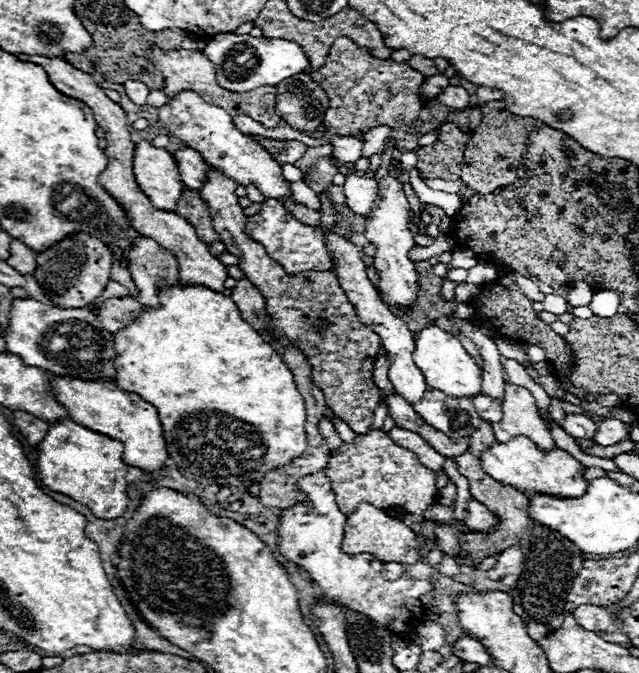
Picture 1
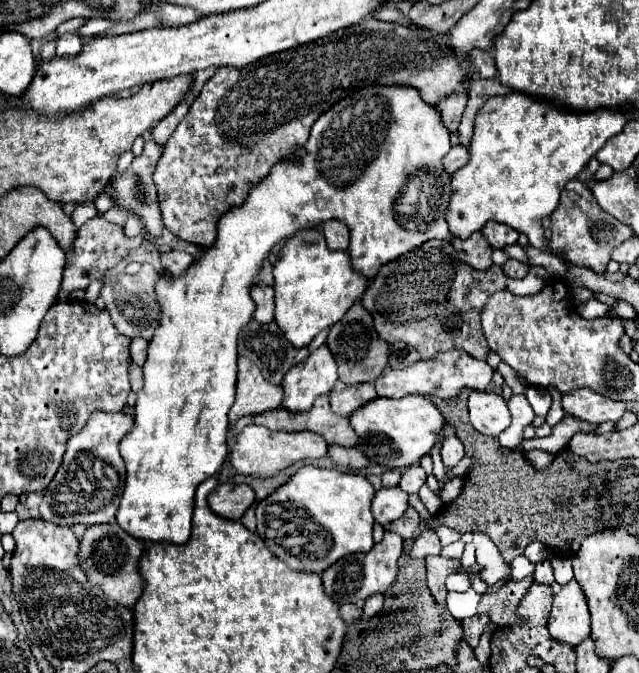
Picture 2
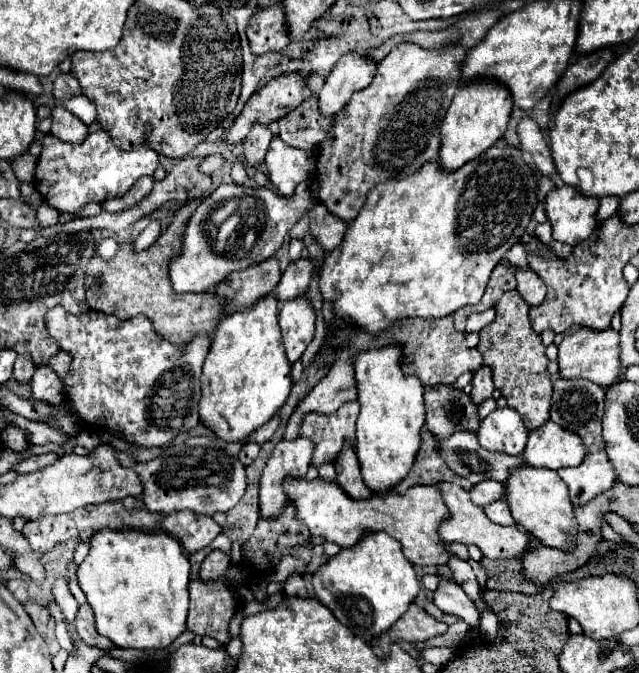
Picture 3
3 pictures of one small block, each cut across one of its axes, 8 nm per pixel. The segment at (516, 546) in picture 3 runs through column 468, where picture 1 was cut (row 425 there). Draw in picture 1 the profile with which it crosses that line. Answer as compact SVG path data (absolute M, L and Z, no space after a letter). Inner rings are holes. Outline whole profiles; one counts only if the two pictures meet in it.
M508 384L506 408L502 410L504 410L502 424L494 428L498 442L508 442L514 436L526 436L534 440L534 444L544 452L550 452L554 448L554 440L546 430L536 408L536 400L528 388Z

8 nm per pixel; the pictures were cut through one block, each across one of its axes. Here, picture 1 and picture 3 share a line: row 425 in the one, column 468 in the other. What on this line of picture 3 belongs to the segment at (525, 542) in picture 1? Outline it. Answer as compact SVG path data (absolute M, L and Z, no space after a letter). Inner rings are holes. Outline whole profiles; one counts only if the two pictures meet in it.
M424 426L422 428L422 442L420 442L420 450L416 454L416 464L412 464L412 470L408 472L408 476L398 482L392 492L394 494L404 494L410 486L416 486L416 484L434 484L434 482L440 482L440 480L446 480L446 482L454 482L454 484L460 484L462 488L470 488L472 484L464 478L460 478L458 474L454 474L446 464L444 460L438 456L436 452L436 442L430 434L430 430Z

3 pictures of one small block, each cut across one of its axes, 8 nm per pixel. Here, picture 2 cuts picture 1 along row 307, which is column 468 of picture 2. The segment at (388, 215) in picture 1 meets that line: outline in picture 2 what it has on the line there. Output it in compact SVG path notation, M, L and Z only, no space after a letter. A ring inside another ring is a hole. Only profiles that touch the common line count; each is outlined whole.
M470 390L468 408L470 422L480 434L498 436L510 424L510 412L506 400L500 394Z

